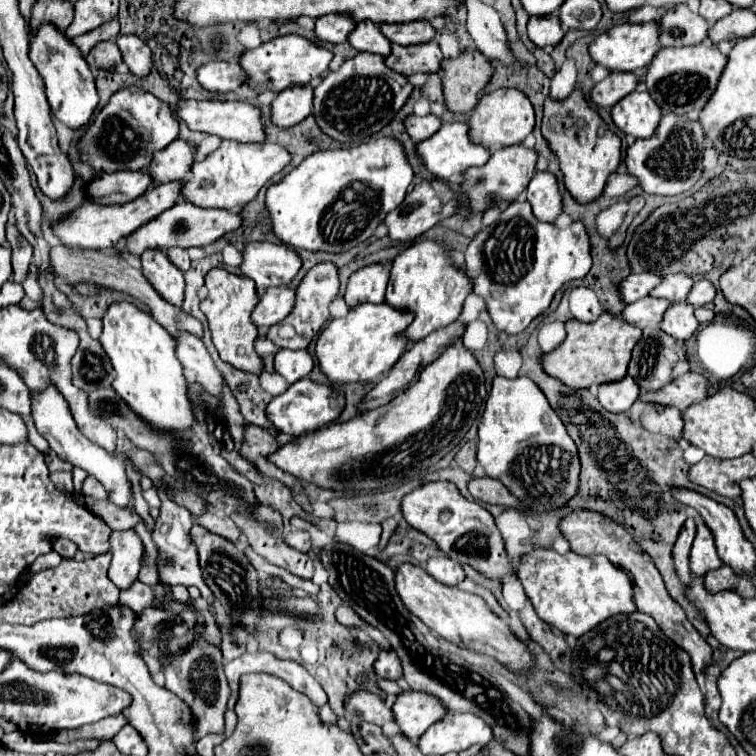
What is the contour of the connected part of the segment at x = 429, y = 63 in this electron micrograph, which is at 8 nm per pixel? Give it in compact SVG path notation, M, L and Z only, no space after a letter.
M436 40L416 46L392 44L390 56L384 58L384 64L402 76L410 76L416 72L424 72L424 74L438 72L440 62L442 62L442 52Z

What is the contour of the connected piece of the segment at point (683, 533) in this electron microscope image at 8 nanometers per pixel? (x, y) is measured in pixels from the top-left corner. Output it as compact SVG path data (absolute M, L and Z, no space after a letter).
M688 518L686 524L680 528L678 540L672 548L672 560L674 560L674 568L678 578L682 580L682 584L690 582L690 566L688 566L688 554L690 554L690 546L696 534L696 522L694 518Z

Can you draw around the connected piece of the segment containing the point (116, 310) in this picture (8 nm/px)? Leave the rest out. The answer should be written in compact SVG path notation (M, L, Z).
M112 302L102 318L100 342L116 370L112 388L138 416L158 428L184 430L192 426L194 414L186 398L186 378L174 354L174 340L164 326L130 302Z

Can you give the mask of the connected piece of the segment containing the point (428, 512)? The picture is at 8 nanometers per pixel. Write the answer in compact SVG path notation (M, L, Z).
M430 482L422 488L416 488L408 496L404 496L402 514L412 528L430 536L448 558L470 564L474 570L490 580L504 582L504 576L512 574L504 540L500 530L496 528L494 516L482 504L466 500L454 484Z

